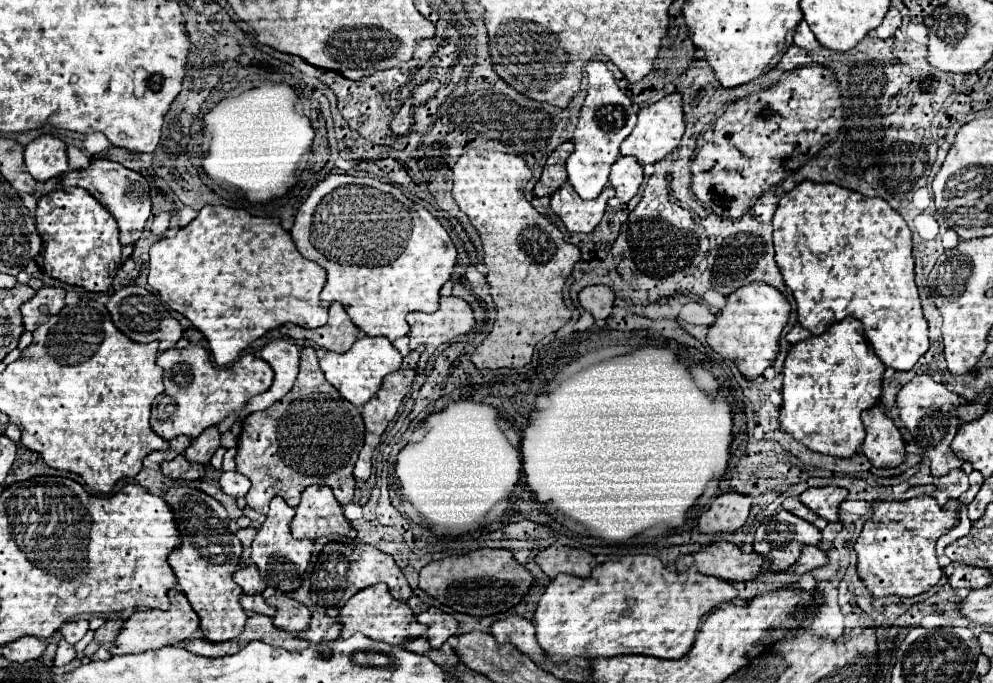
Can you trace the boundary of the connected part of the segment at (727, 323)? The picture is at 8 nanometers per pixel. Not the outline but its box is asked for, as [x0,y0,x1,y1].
[706,282,790,380]

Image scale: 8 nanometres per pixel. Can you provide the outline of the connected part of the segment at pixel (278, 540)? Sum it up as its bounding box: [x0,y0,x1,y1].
[252,496,312,592]

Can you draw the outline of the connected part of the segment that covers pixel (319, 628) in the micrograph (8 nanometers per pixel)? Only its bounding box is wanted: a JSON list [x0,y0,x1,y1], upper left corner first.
[296,608,340,644]

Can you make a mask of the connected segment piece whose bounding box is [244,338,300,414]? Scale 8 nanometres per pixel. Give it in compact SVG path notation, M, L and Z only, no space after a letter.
M278 338L278 340L268 342L260 350L260 356L262 356L262 360L266 360L272 366L274 382L266 392L250 398L250 402L244 406L244 414L252 414L252 412L266 410L268 406L272 406L294 386L294 380L298 376L300 350L290 340Z

